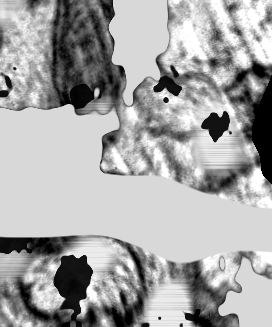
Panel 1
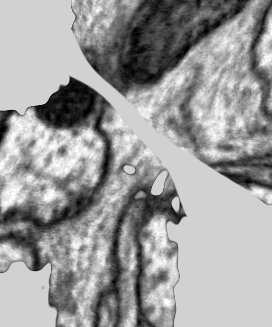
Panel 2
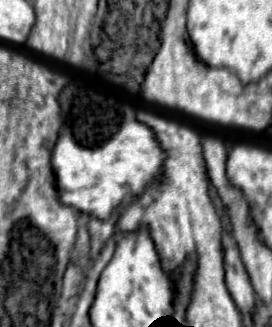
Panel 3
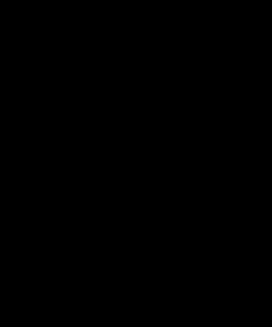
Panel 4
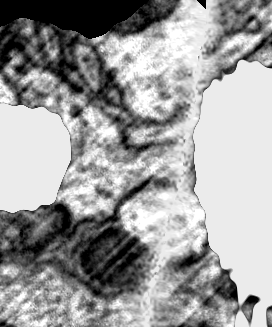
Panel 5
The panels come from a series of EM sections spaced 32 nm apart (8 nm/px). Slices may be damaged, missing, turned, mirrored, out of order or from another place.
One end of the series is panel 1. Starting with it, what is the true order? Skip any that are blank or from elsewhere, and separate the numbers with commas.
1, 2, 5, 3

